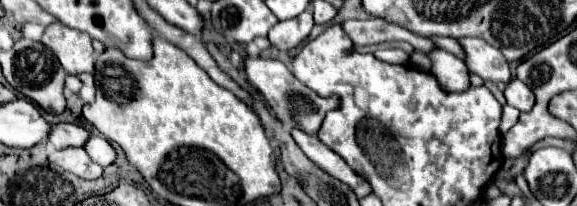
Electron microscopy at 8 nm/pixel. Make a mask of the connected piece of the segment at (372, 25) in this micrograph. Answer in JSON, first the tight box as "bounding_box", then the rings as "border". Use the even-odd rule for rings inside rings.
{"bounding_box":[342,18,438,52],"border":[[[368,18],[368,20],[346,20],[342,24],[342,30],[348,34],[348,38],[356,44],[356,46],[366,46],[366,44],[378,44],[378,42],[386,42],[386,40],[406,40],[410,42],[414,48],[430,52],[436,50],[438,46],[428,40],[428,38],[420,38],[414,36],[412,32],[408,32],[402,26],[384,22],[382,18]]]}

